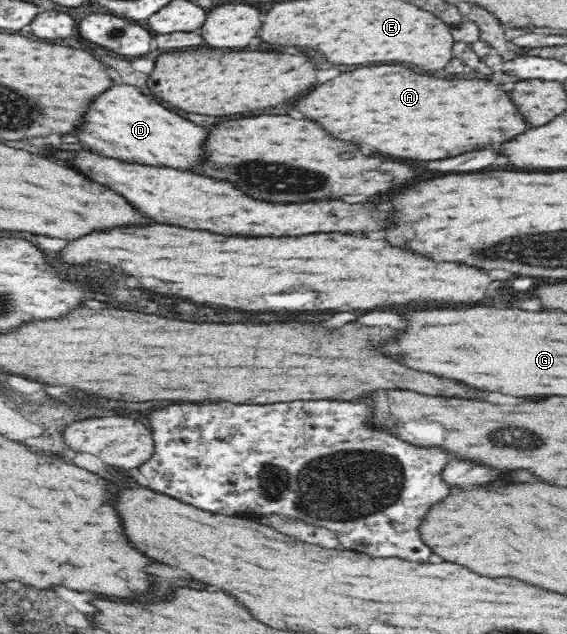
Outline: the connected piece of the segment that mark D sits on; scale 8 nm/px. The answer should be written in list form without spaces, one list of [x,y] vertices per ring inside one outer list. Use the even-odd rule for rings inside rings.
[[[129,84],[111,85],[103,95],[95,97],[81,119],[77,137],[89,149],[103,157],[113,157],[141,165],[163,165],[173,169],[189,169],[203,161],[203,143],[207,131],[191,121],[167,111],[155,99],[139,93]]]

